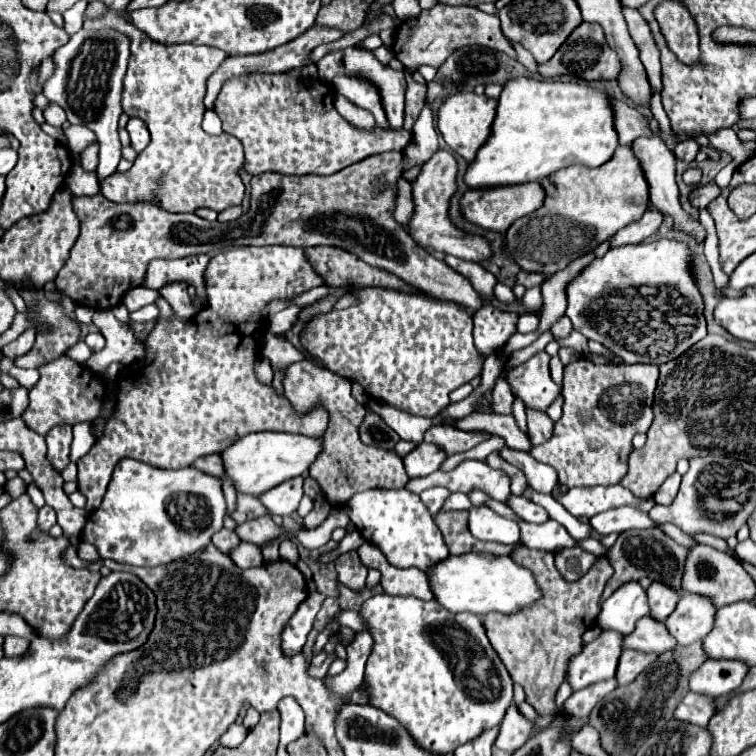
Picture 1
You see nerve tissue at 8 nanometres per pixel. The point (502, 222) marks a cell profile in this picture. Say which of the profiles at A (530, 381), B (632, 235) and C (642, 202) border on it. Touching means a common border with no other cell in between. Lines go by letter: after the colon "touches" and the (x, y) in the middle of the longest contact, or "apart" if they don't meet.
A: apart
B: apart
C: touches (531, 211)

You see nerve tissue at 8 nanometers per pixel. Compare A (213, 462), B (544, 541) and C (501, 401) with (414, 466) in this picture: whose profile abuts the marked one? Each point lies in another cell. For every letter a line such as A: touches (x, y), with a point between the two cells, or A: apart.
A: apart
B: apart
C: apart

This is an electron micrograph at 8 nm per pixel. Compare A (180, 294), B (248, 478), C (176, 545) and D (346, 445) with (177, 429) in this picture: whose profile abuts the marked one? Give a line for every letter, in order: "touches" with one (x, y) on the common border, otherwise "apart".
A: touches (186, 318)
B: touches (272, 431)
C: touches (135, 460)
D: touches (309, 411)

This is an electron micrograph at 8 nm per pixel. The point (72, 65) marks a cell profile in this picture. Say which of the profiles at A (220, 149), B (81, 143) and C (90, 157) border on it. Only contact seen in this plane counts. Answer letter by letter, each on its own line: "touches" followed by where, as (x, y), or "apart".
A: touches (127, 59)
B: touches (88, 129)
C: touches (97, 156)

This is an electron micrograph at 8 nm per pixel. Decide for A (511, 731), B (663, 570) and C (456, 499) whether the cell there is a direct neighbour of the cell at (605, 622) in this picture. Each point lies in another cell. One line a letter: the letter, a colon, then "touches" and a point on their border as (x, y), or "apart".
A: apart
B: touches (619, 587)
C: apart

